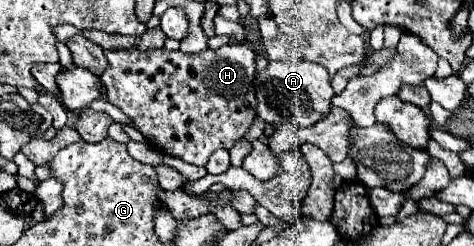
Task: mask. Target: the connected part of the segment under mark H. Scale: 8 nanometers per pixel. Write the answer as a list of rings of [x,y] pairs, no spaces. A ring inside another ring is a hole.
[[[226,44],[218,50],[202,50],[198,54],[184,54],[180,50],[176,52],[170,52],[166,48],[160,48],[160,50],[146,50],[146,52],[140,52],[140,50],[104,50],[106,58],[108,58],[108,68],[104,70],[104,74],[100,76],[100,80],[104,82],[106,86],[106,94],[108,94],[108,102],[118,106],[132,122],[134,122],[134,128],[152,144],[156,146],[156,150],[160,150],[162,154],[170,154],[170,156],[176,156],[184,162],[190,162],[190,164],[196,164],[196,166],[204,166],[210,158],[212,152],[224,148],[224,150],[230,150],[234,146],[234,142],[238,142],[244,132],[252,126],[254,118],[256,118],[256,98],[254,98],[254,86],[252,86],[252,80],[254,80],[254,50],[248,46],[248,44]]]

